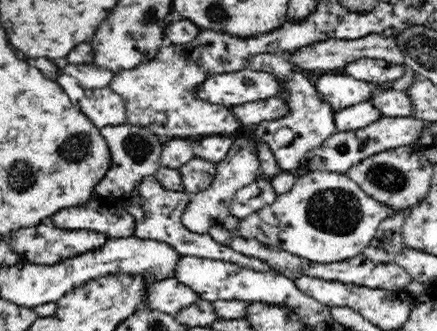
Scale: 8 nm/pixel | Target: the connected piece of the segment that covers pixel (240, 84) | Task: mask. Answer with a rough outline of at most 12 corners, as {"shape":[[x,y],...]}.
{"shape":[[247,67],[207,77],[199,96],[225,107],[281,93],[274,75]]}

